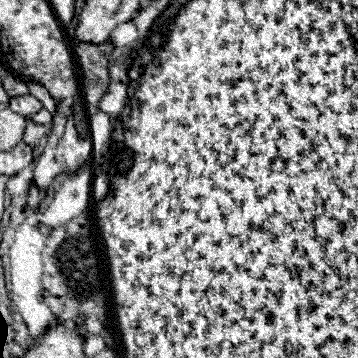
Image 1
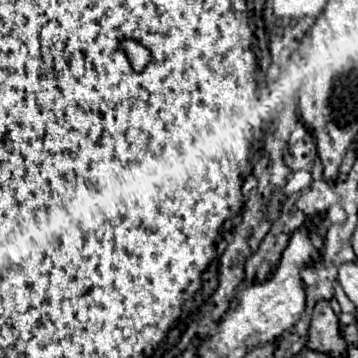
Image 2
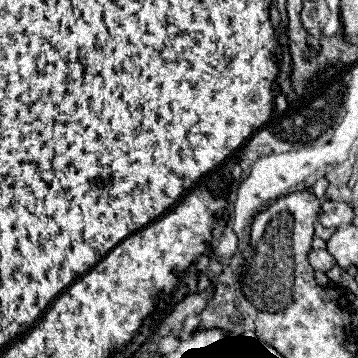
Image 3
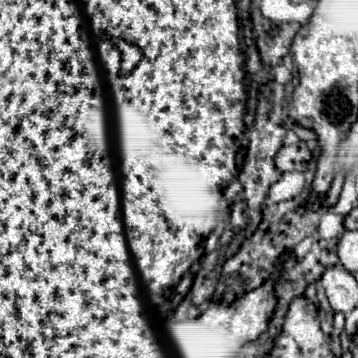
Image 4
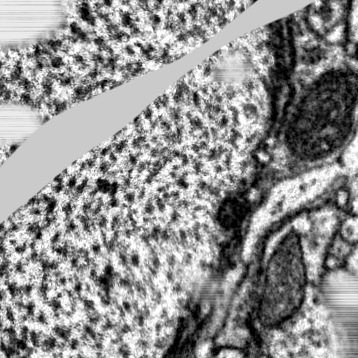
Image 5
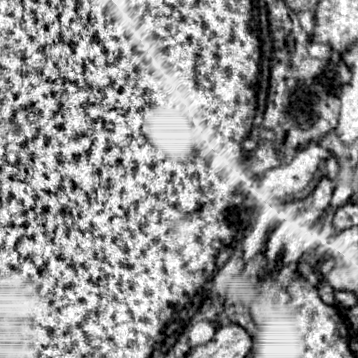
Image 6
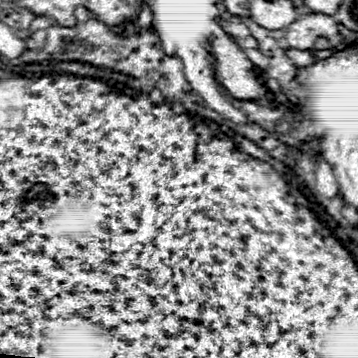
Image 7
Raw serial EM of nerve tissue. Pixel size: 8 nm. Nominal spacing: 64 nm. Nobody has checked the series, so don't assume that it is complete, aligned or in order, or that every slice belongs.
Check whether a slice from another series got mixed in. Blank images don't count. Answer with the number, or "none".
none

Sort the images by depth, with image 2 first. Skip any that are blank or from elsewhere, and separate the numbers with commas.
2, 4, 7, 6, 1, 5, 3

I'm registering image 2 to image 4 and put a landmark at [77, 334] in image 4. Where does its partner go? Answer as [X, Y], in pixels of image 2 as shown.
[66, 340]

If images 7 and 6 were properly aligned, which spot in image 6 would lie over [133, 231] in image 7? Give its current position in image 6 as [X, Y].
[129, 140]

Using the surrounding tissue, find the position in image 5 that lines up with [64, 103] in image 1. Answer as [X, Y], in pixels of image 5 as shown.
[305, 278]

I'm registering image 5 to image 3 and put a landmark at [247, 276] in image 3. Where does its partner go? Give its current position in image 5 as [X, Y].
[256, 300]

